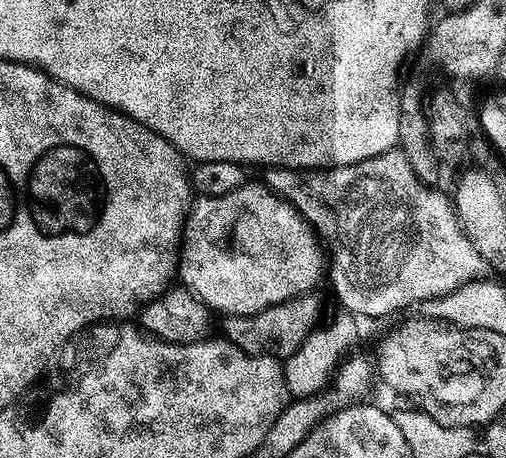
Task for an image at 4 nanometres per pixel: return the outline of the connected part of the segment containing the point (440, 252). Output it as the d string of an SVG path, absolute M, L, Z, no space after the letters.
M400 150L338 168L270 168L264 174L265 187L289 203L327 245L327 256L331 261L327 280L333 283L333 292L345 307L342 309L354 317L389 316L408 304L421 306L486 275L487 261L461 227L452 199L446 193L444 196L428 188L425 185L428 183L411 170L411 164Z

